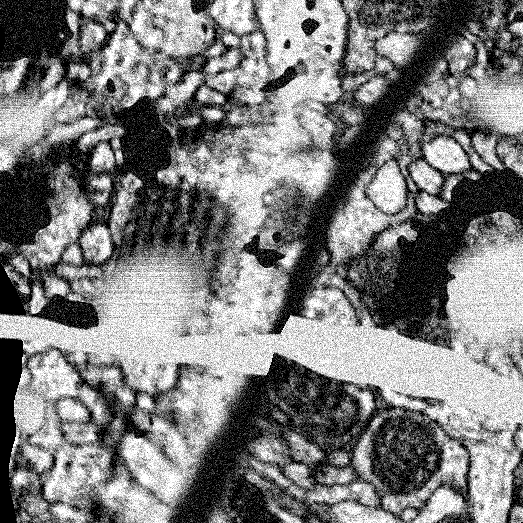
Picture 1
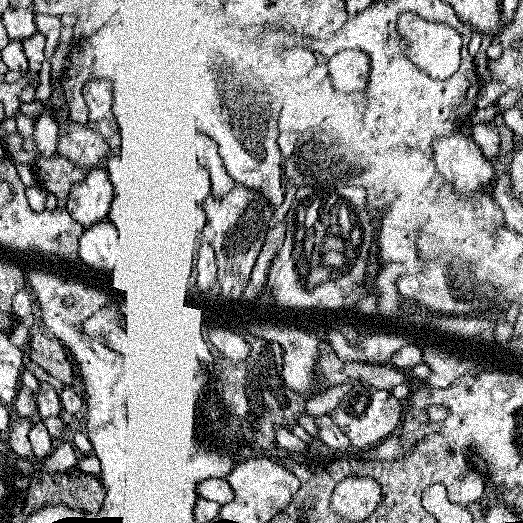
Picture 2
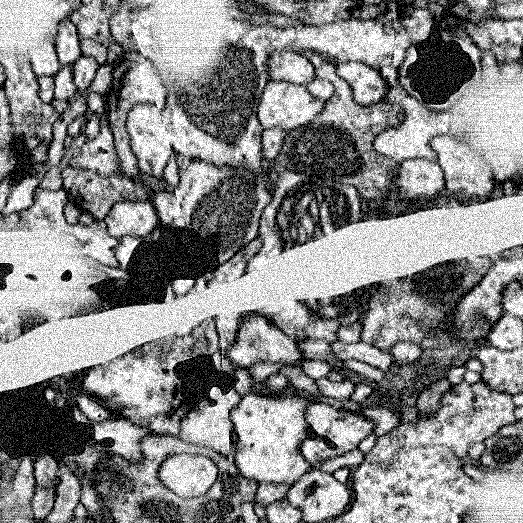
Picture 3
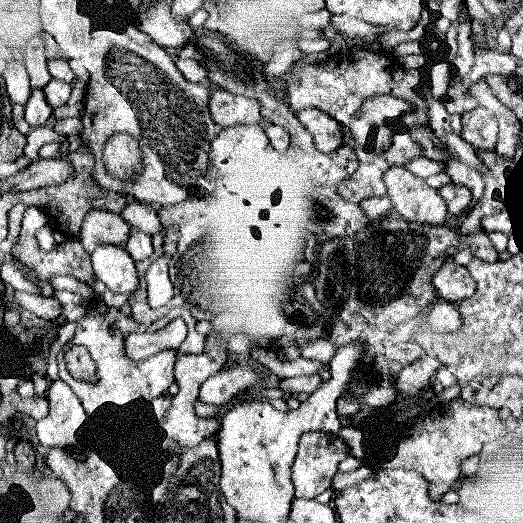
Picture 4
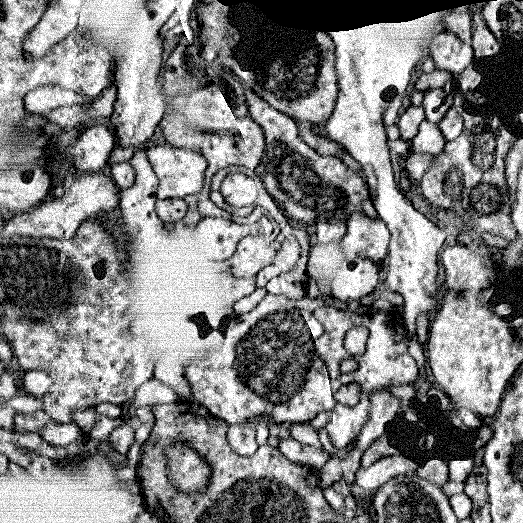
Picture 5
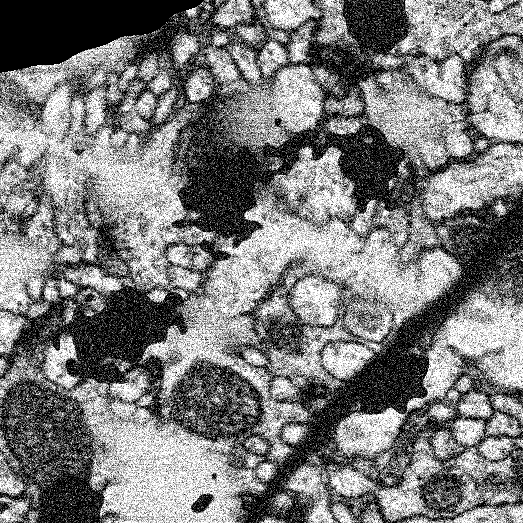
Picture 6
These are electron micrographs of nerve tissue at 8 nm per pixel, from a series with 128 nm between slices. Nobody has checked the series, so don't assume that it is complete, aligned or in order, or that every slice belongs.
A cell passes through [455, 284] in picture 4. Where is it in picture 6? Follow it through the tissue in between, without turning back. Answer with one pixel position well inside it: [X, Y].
[199, 85]

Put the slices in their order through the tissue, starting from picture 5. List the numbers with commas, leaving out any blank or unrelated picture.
5, 6, 1, 4, 3, 2

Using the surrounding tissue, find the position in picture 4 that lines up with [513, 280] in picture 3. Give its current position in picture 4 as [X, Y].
[457, 266]

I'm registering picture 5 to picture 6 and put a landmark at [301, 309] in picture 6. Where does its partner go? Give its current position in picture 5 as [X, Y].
[213, 244]

